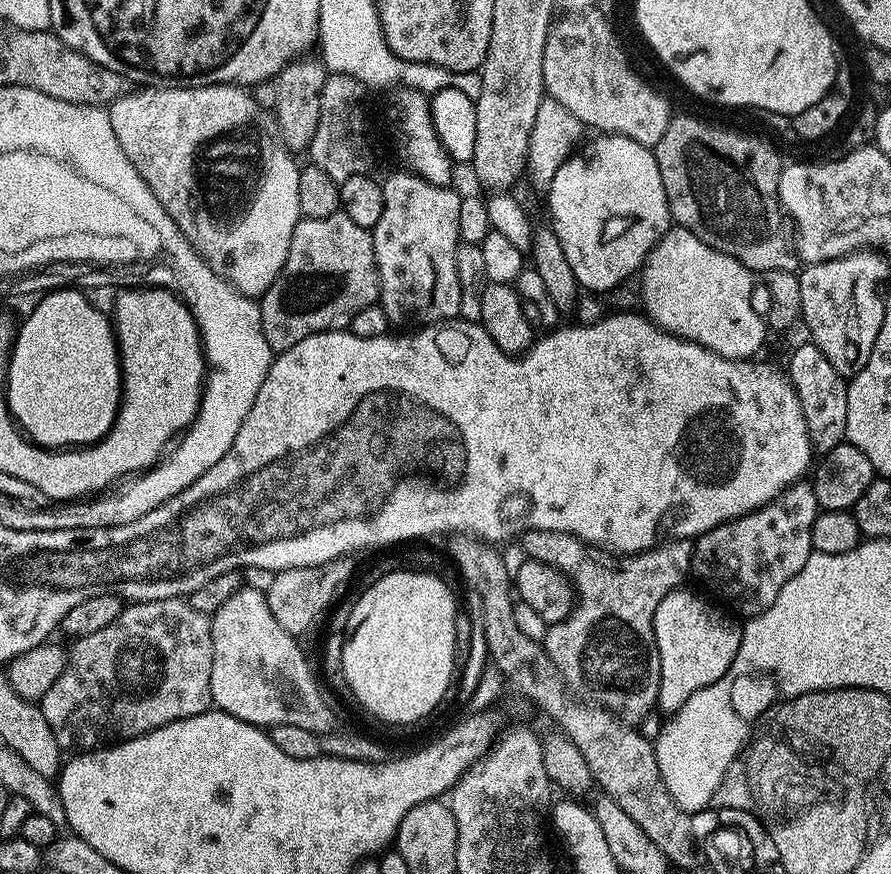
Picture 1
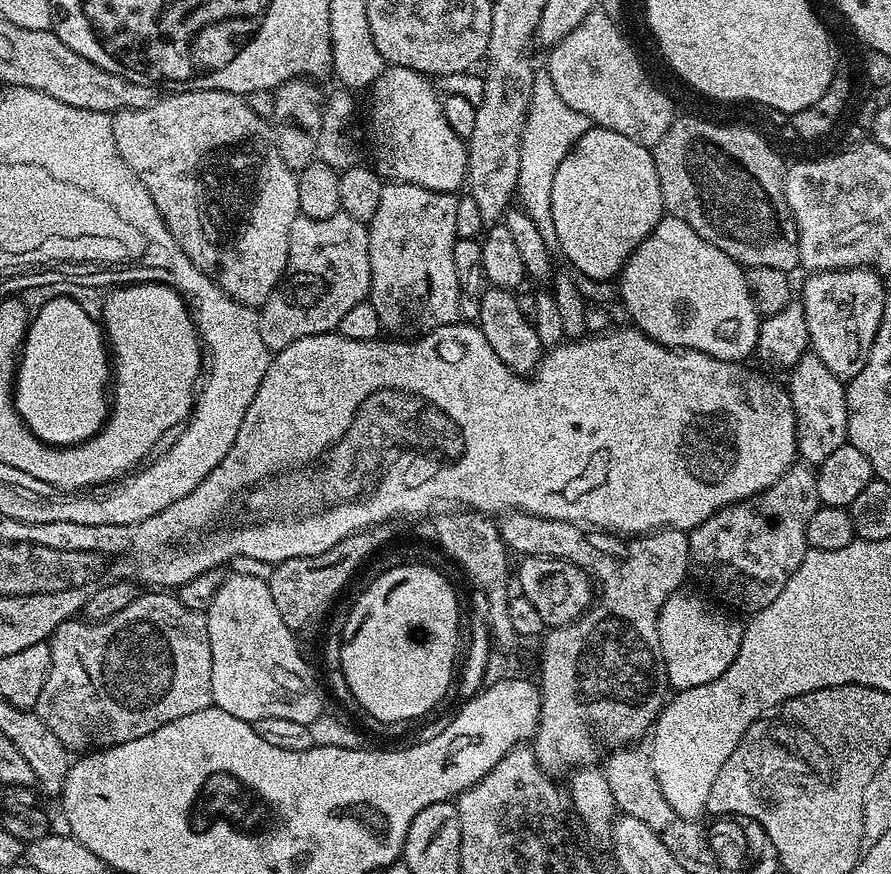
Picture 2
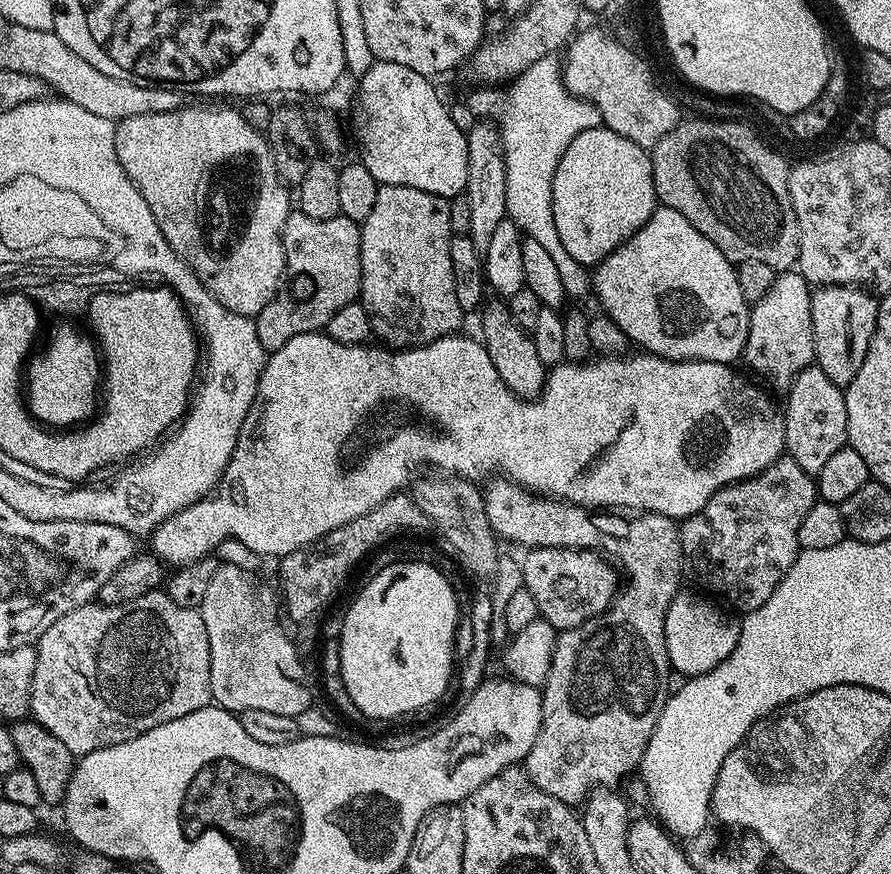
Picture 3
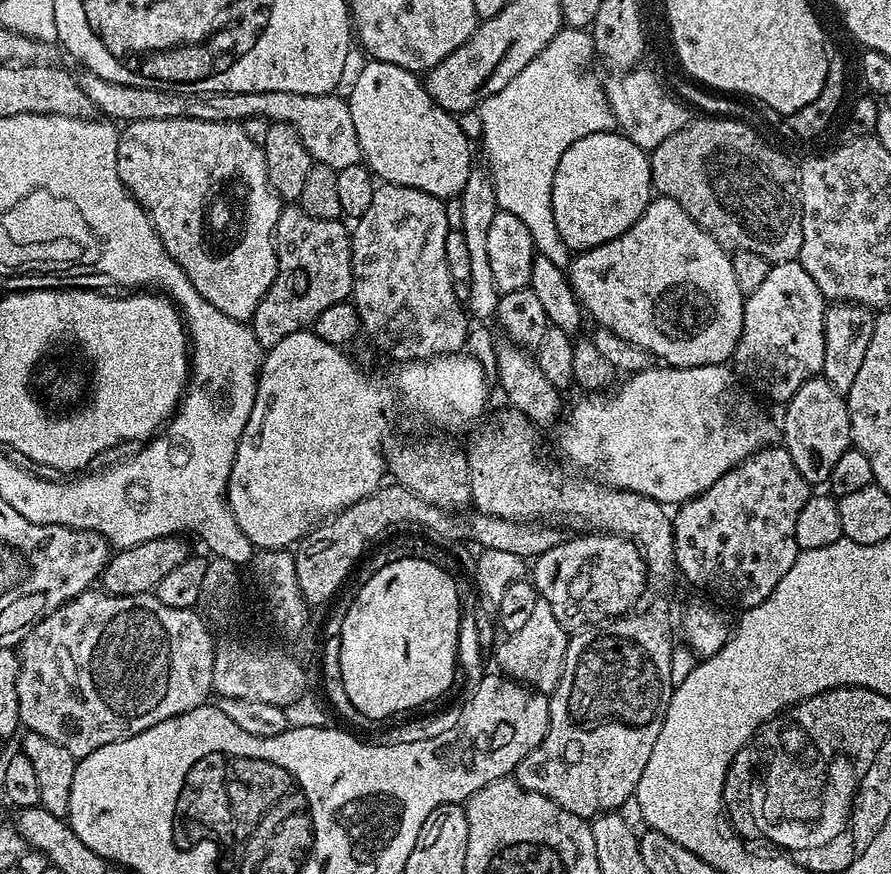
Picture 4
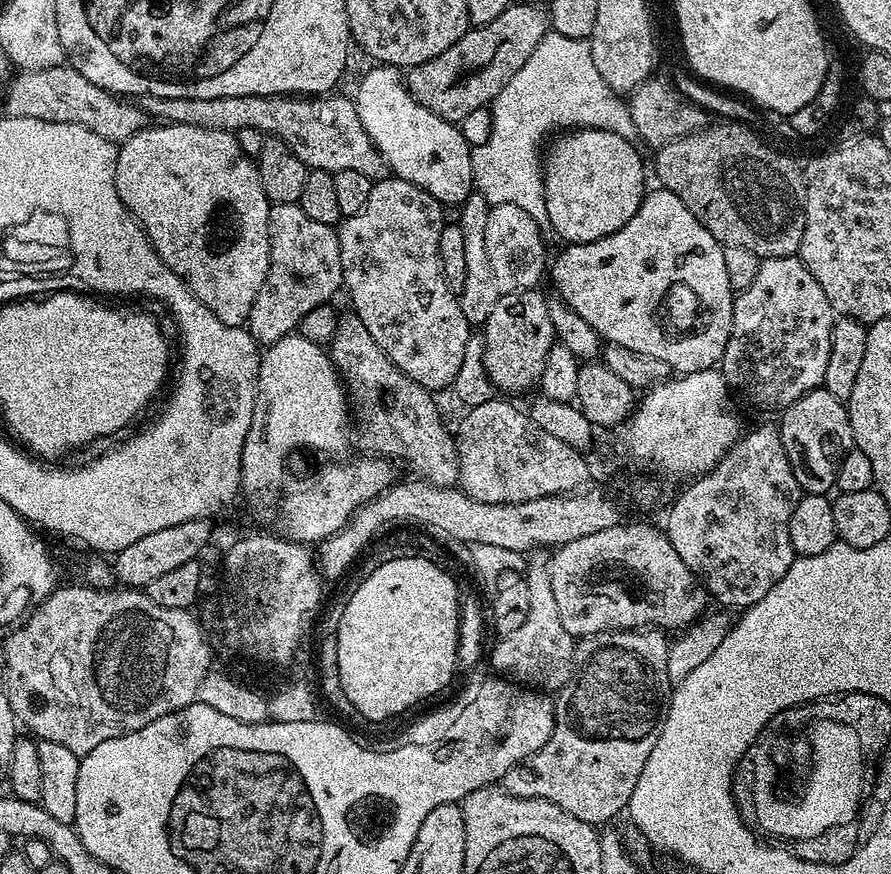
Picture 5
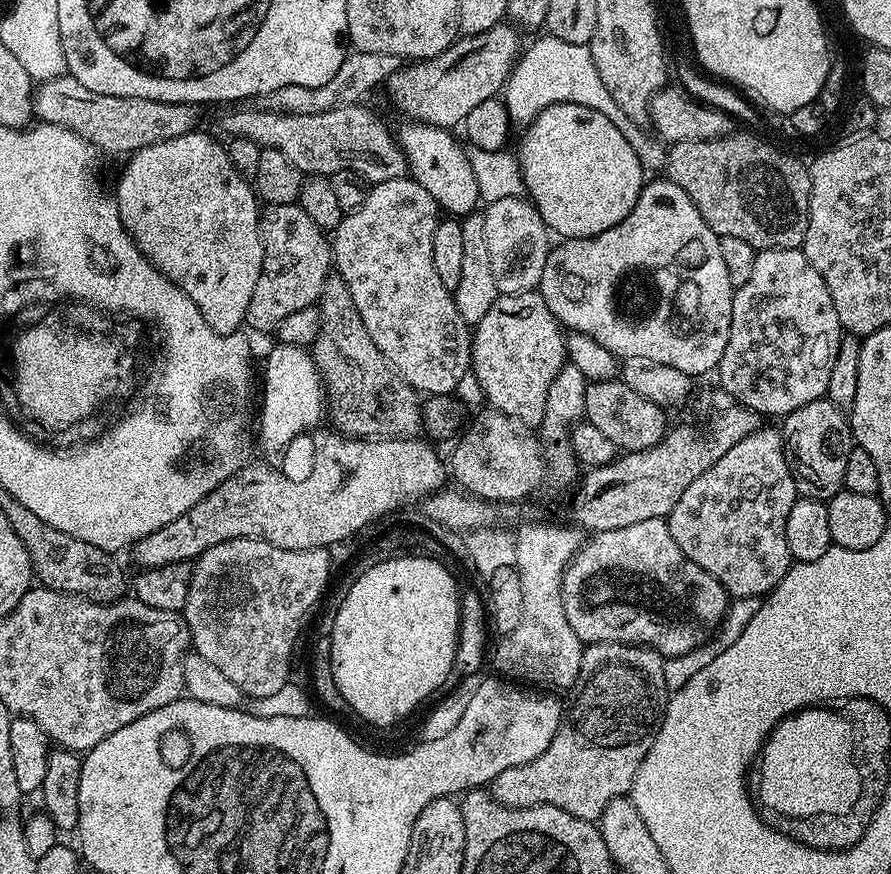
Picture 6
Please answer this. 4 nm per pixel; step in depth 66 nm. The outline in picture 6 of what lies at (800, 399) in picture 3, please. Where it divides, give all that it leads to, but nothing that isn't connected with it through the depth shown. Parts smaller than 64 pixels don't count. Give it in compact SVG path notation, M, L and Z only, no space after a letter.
M826 398L806 402L806 406L798 406L798 410L783 417L782 435L786 462L790 466L797 493L803 499L827 502L843 489L846 458L854 447L852 426L845 409Z

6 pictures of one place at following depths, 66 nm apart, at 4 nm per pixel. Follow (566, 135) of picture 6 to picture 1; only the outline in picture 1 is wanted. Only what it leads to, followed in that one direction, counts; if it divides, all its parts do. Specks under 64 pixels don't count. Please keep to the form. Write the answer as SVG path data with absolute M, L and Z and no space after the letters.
M600 134L595 137L597 140L593 144L585 143L584 152L573 151L567 160L558 166L558 174L554 174L554 182L547 188L548 212L552 215L550 227L558 234L558 242L562 242L562 251L566 253L566 262L570 262L570 270L574 270L574 278L579 282L581 289L592 294L607 294L618 285L631 281L643 269L644 259L650 254L652 247L664 237L664 233L670 227L670 217L668 214L668 199L666 190L662 186L662 174L658 174L658 162L655 151L647 144L639 144L625 136L615 134Z

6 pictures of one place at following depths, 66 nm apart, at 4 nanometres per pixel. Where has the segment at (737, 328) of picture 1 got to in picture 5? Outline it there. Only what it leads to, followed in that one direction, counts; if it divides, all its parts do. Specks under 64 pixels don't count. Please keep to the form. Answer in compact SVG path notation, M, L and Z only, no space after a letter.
M659 186L653 188L653 192L651 189L645 195L638 210L634 210L634 218L630 218L630 222L626 222L626 226L622 226L622 230L618 230L606 238L598 238L594 242L564 246L564 249L557 254L556 261L553 264L551 261L550 264L550 280L552 276L552 284L556 287L553 288L555 295L561 296L568 308L574 310L574 314L578 314L578 318L582 318L582 322L590 322L590 326L594 326L594 330L600 335L601 341L617 344L638 354L650 354L650 358L666 362L668 369L676 374L701 372L707 368L715 369L724 357L726 342L732 333L732 319L734 318L734 306L732 305L734 293L730 286L730 277L726 275L726 258L723 247L716 241L714 234L710 234L710 230L706 230L706 226L702 226L702 222L698 222L698 218L694 218L694 214L690 214L690 210L686 210L686 206L682 202L682 198L678 198L678 194Z

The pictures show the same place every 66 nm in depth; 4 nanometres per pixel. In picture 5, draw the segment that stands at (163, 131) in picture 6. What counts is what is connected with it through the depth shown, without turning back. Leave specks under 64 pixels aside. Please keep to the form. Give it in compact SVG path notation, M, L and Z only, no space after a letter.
M59 64L46 70L21 71L16 75L7 81L8 89L4 92L4 108L9 117L86 126L86 130L102 134L102 138L117 146L149 127L150 117L140 108L139 103L105 92L94 86L94 82L82 78L79 70L71 66Z

